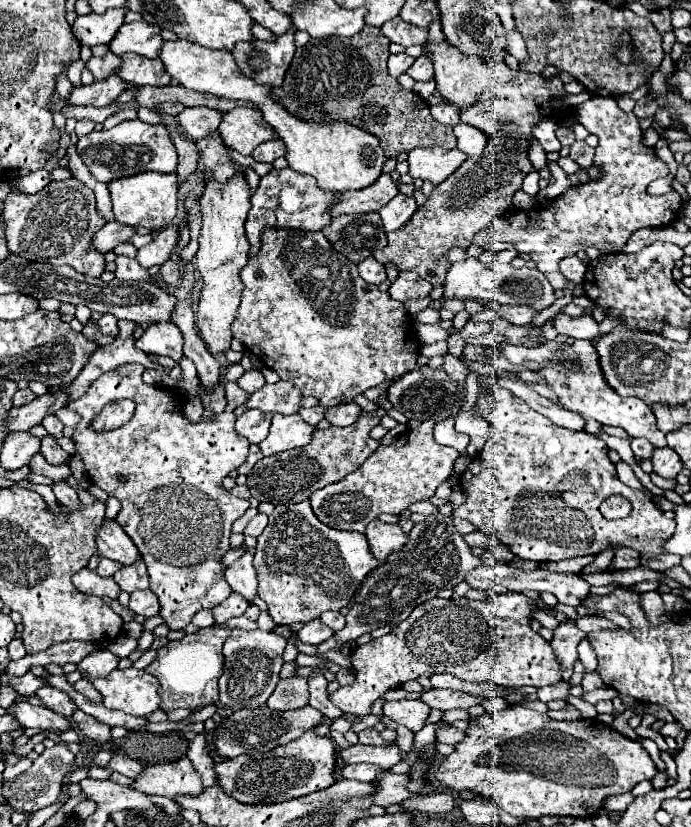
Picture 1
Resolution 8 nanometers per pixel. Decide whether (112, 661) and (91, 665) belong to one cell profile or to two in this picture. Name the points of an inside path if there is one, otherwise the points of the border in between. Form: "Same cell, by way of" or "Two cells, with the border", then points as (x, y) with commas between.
Same cell, by way of (102, 661)

